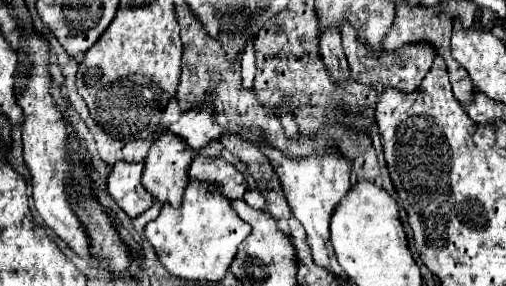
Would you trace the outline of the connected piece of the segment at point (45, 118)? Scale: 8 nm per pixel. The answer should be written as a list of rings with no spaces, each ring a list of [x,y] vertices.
[[[32,35],[28,41],[20,45],[20,65],[32,65],[32,77],[20,93],[16,93],[16,101],[24,111],[24,123],[22,123],[22,141],[24,141],[24,161],[32,175],[32,199],[36,205],[36,211],[44,219],[44,223],[90,267],[102,267],[100,257],[92,257],[92,245],[88,245],[88,235],[84,233],[84,225],[80,225],[80,219],[68,209],[68,189],[64,189],[64,173],[68,173],[68,161],[64,161],[64,137],[66,137],[66,125],[52,103],[50,95],[50,73],[48,73],[48,43]]]

